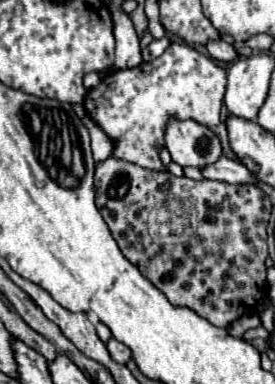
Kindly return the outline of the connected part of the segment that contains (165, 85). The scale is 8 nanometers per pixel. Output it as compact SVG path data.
M172 44L160 58L142 62L130 70L116 70L92 88L84 100L86 114L114 142L114 156L144 168L162 170L158 148L164 146L164 128L170 116L178 120L192 118L208 128L220 124L222 98L226 88L226 70L216 66L212 58L188 48Z

